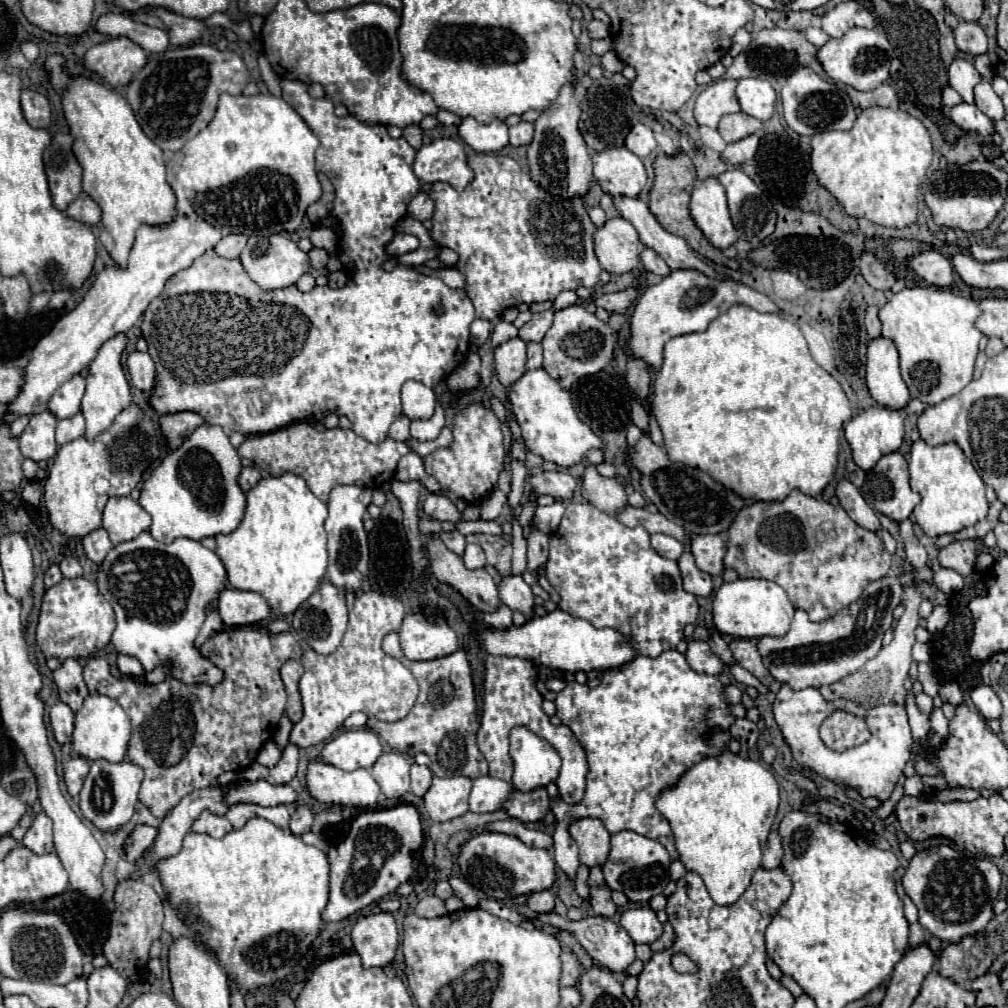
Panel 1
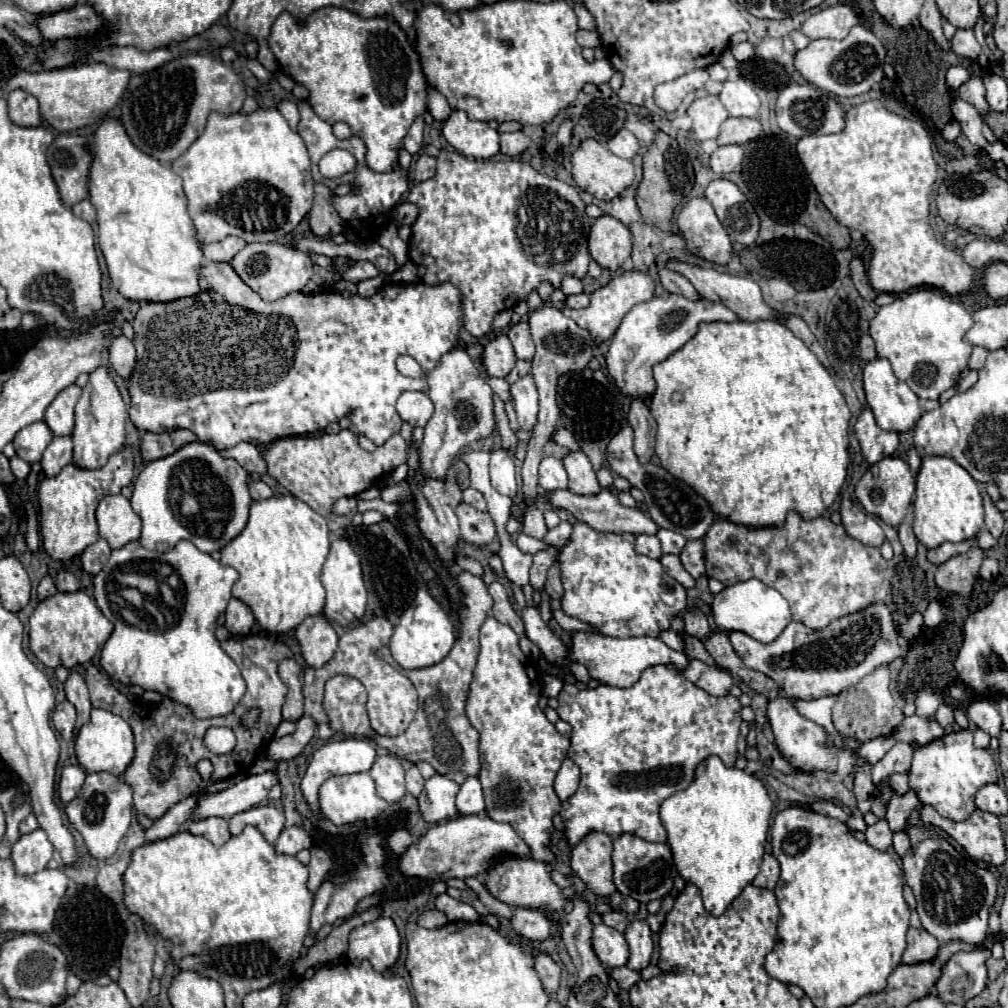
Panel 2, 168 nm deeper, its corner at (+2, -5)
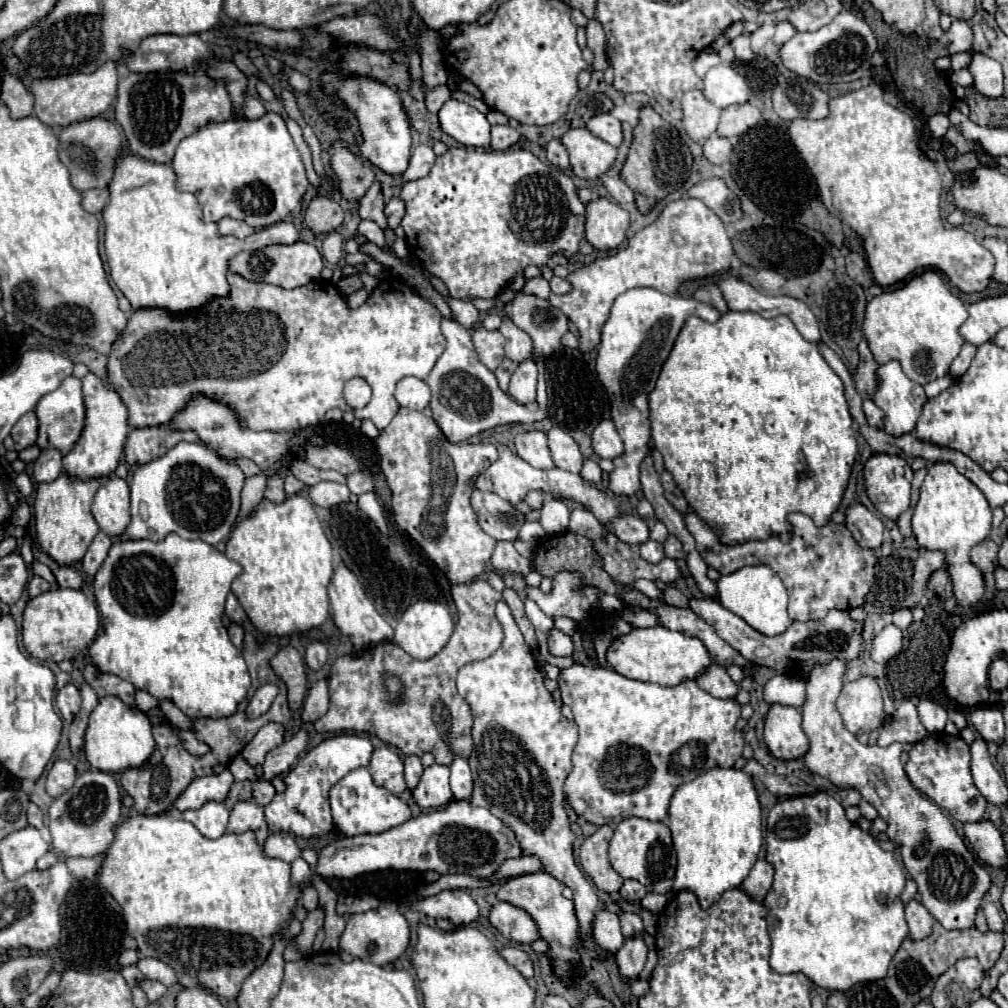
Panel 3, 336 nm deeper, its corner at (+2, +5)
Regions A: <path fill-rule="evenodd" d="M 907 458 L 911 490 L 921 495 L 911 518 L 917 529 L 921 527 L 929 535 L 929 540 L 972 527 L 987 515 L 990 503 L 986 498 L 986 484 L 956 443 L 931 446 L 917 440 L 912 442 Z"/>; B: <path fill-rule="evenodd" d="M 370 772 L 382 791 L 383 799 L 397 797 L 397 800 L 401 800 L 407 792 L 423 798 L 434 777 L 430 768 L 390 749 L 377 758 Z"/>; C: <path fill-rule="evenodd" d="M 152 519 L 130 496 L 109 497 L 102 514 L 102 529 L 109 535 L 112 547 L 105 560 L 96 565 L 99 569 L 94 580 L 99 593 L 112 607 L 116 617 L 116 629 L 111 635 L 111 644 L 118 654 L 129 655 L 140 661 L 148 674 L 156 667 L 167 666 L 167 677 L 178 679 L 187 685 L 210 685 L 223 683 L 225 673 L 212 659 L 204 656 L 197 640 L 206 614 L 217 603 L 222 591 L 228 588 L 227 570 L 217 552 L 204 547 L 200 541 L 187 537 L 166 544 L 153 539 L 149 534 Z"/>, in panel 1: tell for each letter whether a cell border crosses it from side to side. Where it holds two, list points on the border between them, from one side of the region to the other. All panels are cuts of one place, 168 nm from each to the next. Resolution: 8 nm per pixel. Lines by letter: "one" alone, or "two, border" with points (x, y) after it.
A: one
B: two, border (411, 761), (409, 767), (410, 791)
C: two, border (147, 530), (143, 530), (137, 536), (119, 542), (114, 546)

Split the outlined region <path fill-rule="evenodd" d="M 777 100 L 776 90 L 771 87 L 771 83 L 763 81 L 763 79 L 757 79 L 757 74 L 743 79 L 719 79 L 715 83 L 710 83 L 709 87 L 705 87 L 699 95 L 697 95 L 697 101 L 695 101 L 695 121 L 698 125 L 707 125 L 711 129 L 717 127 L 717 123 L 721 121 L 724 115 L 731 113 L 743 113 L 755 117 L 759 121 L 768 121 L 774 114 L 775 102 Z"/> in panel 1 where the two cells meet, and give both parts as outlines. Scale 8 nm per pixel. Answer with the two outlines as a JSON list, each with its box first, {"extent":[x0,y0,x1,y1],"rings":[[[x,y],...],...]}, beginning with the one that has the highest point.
[{"extent":[735,74,776,121],"rings":[[[757,74],[738,79],[735,96],[740,111],[759,121],[768,121],[776,110],[776,90],[771,87],[771,83],[757,79]]]},{"extent":[693,79,740,129],"rings":[[[719,79],[697,95],[693,113],[698,125],[715,129],[724,115],[738,113],[740,107],[735,96],[736,83],[738,80]]]}]

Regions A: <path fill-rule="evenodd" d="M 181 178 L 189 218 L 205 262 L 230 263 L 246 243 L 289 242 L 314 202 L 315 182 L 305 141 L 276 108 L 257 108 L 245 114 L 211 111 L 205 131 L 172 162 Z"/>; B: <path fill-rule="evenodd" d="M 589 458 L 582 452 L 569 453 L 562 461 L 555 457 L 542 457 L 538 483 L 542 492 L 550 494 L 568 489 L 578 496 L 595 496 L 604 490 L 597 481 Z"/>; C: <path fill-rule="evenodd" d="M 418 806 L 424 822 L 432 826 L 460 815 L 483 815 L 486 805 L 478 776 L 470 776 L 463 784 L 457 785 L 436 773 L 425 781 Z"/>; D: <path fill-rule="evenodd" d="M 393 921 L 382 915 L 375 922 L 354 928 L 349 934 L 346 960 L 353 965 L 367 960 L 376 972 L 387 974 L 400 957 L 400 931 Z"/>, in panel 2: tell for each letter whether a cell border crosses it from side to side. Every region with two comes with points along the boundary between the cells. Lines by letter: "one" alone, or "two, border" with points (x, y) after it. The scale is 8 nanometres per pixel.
A: two, border (245, 243), (237, 235), (227, 235), (217, 241), (208, 243), (202, 249)
B: two, border (562, 461), (567, 474), (568, 488)
C: two, border (460, 785), (457, 788), (455, 798), (455, 805), (460, 814)
D: one

